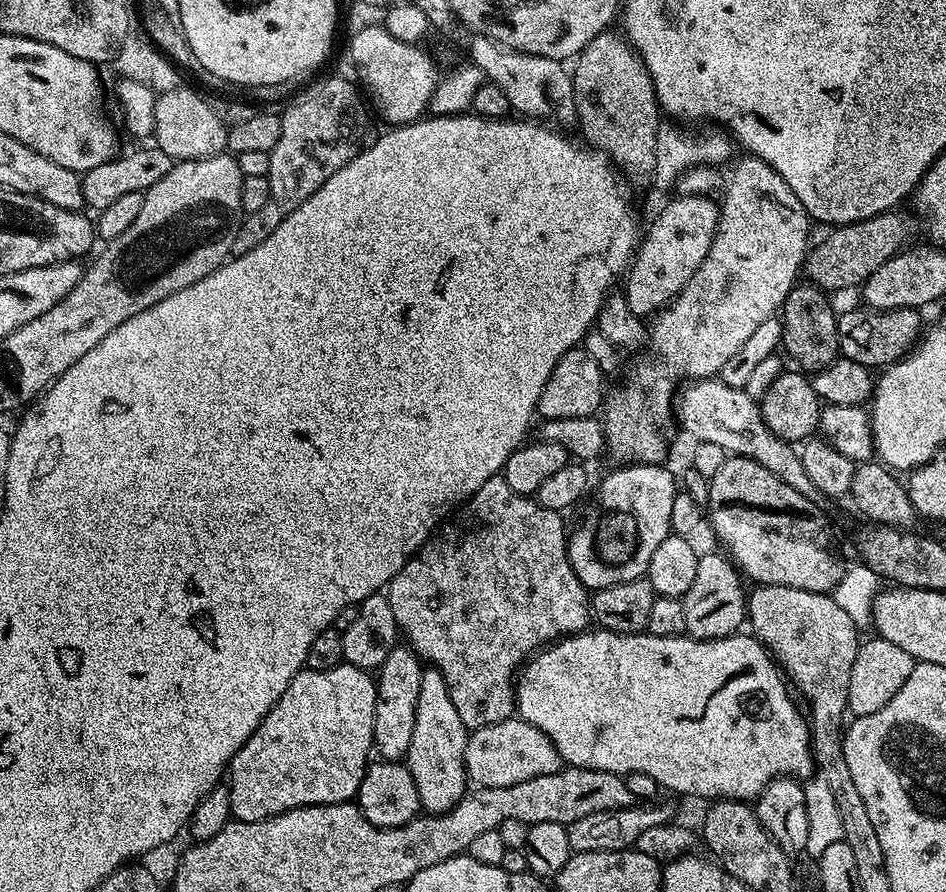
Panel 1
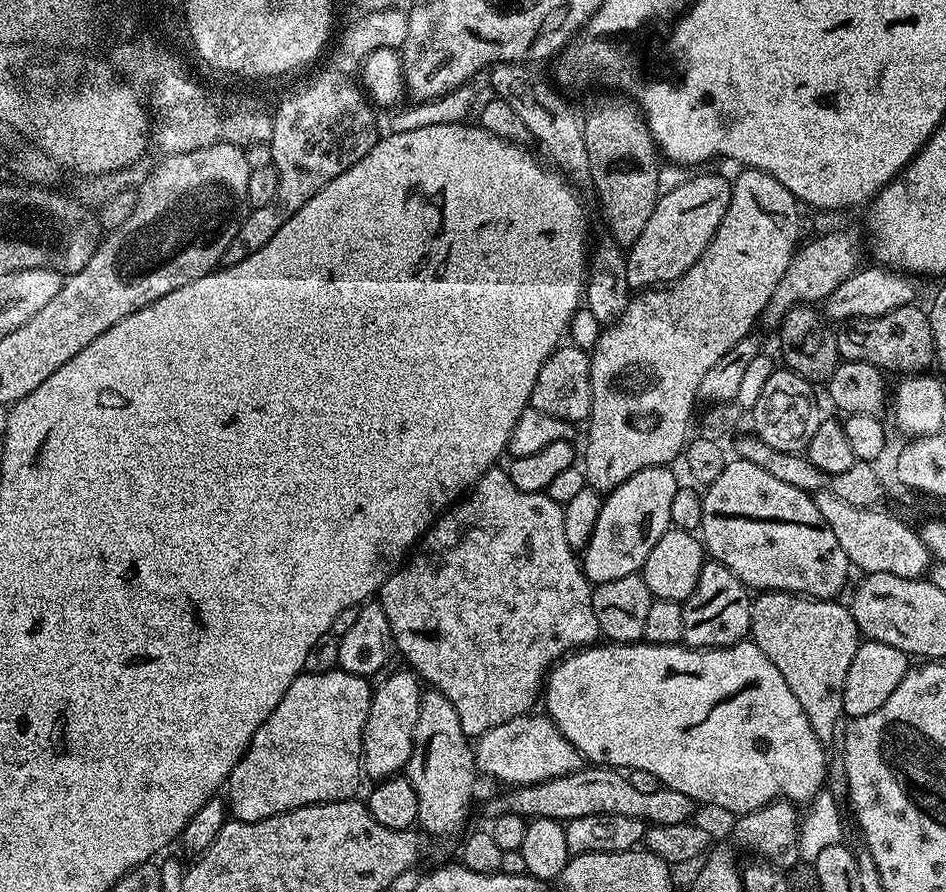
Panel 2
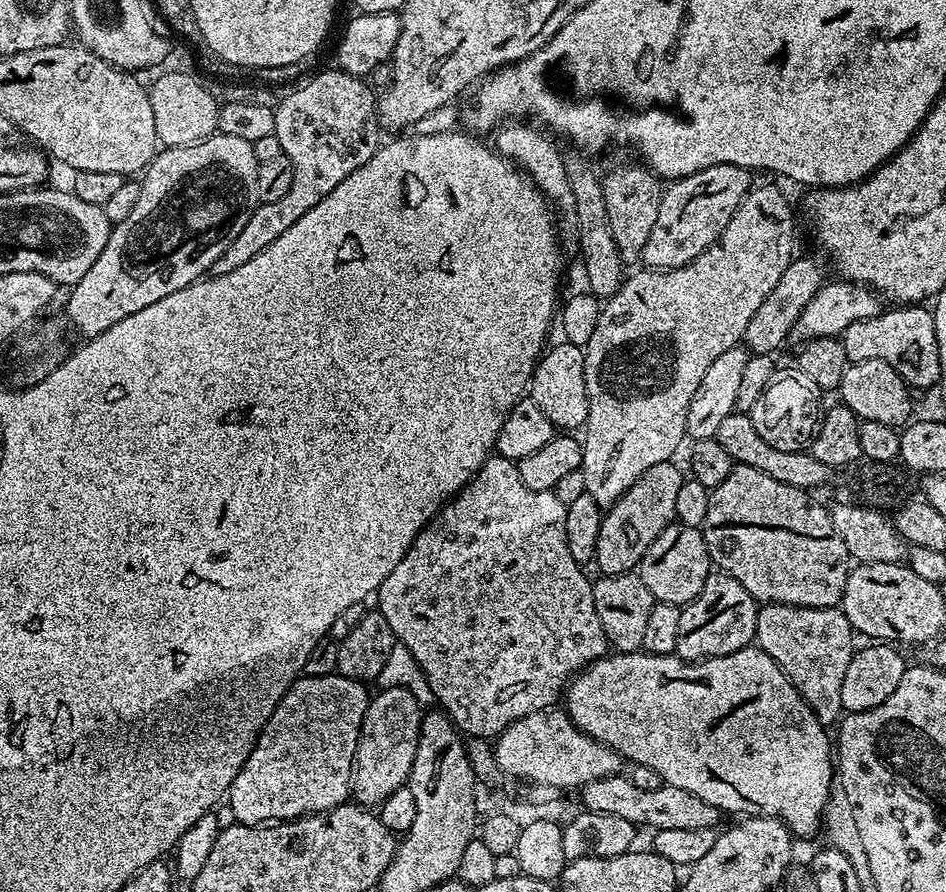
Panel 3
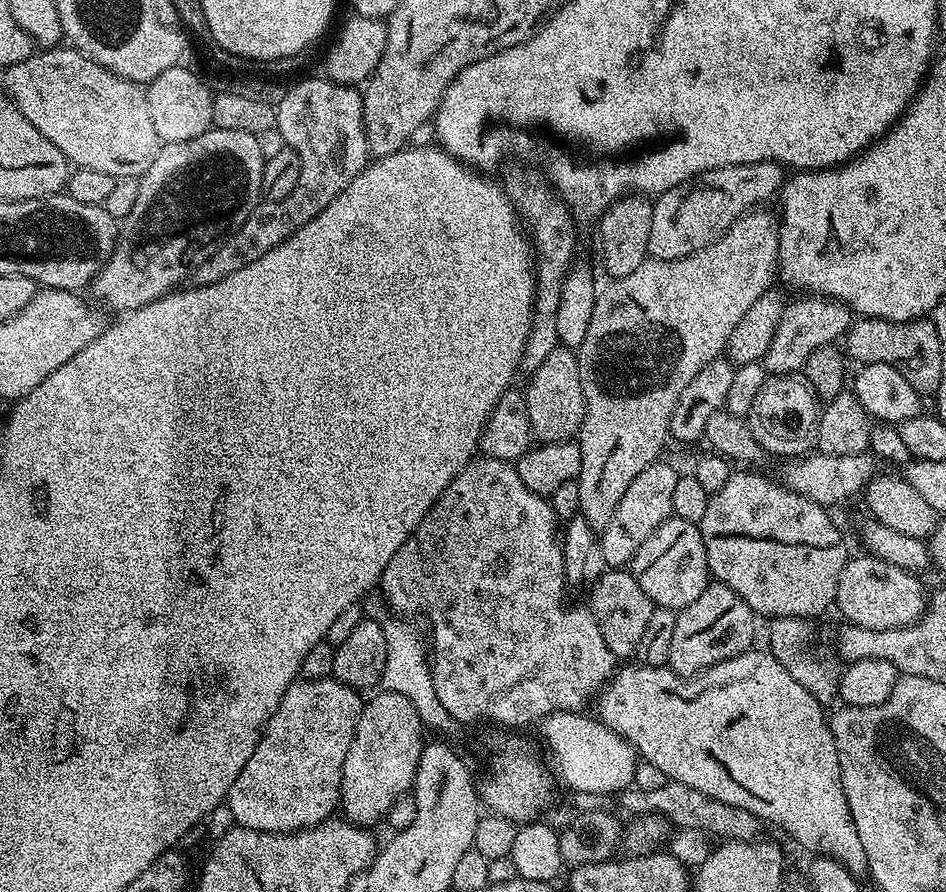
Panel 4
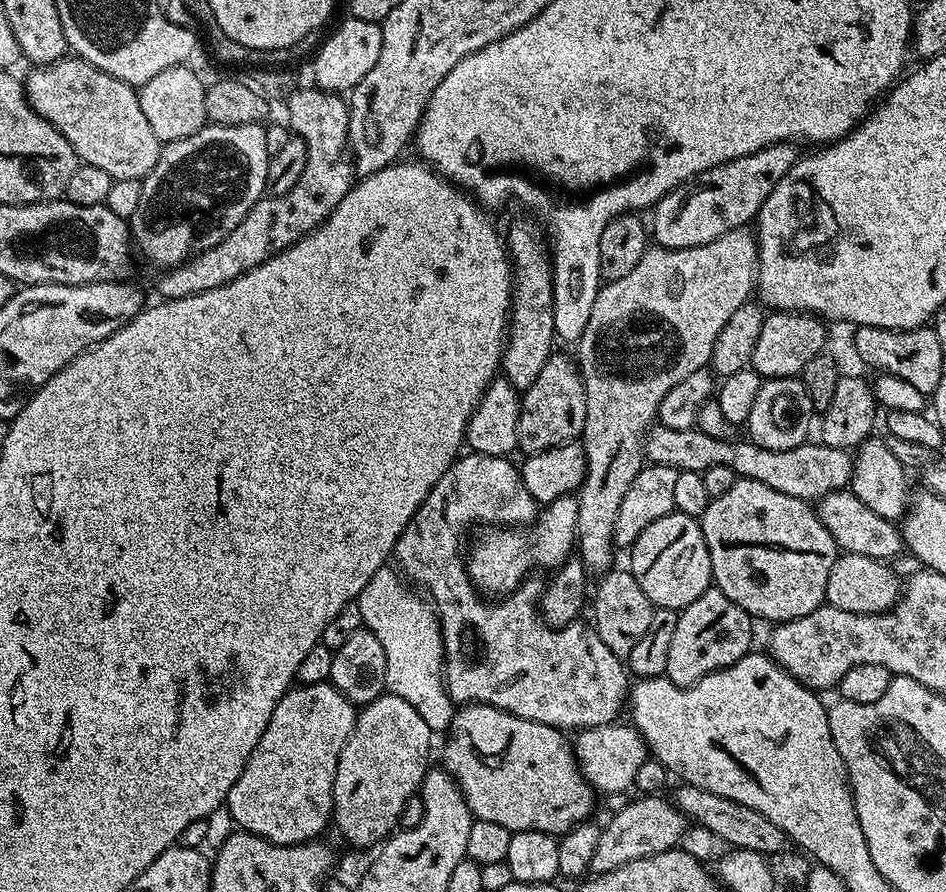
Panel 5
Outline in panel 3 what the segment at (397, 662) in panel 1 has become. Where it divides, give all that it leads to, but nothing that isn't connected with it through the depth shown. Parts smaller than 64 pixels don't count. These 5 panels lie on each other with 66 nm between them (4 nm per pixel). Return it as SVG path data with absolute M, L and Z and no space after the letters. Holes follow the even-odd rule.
M380 688L369 699L368 709L360 727L356 757L352 767L351 799L361 806L379 806L394 790L405 787L408 775L414 766L414 754L418 754L418 734L422 719L422 706L405 688Z

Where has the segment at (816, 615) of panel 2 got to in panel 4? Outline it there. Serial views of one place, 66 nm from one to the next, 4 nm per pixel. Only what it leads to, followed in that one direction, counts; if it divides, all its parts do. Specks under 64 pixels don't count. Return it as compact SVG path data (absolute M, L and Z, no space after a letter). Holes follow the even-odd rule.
M777 616L768 628L768 644L772 656L782 662L782 666L816 699L821 706L828 706L831 700L837 699L836 691L842 671L842 661L835 651L816 641L816 628L811 619L798 616Z

